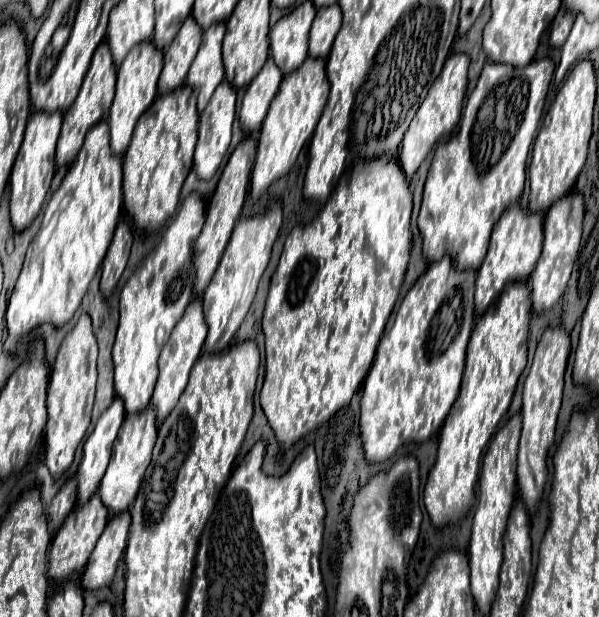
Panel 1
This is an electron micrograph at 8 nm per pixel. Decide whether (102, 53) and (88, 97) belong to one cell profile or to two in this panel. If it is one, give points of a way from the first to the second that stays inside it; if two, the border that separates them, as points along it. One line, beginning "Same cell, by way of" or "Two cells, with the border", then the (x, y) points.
Same cell, by way of (105, 58), (102, 69), (96, 84), (91, 98)

